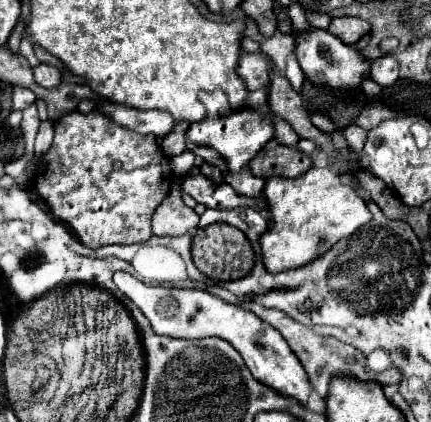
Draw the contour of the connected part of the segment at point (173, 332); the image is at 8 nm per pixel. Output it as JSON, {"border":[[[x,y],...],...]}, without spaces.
{"border":[[[115,272],[113,282],[135,306],[139,306],[139,310],[145,314],[145,318],[149,320],[151,328],[157,330],[157,334],[169,338],[223,338],[241,354],[247,368],[261,384],[277,390],[283,396],[293,396],[301,404],[307,404],[311,386],[299,358],[291,352],[285,338],[273,326],[265,324],[249,310],[227,304],[221,298],[195,288],[149,286],[127,272]]]}

